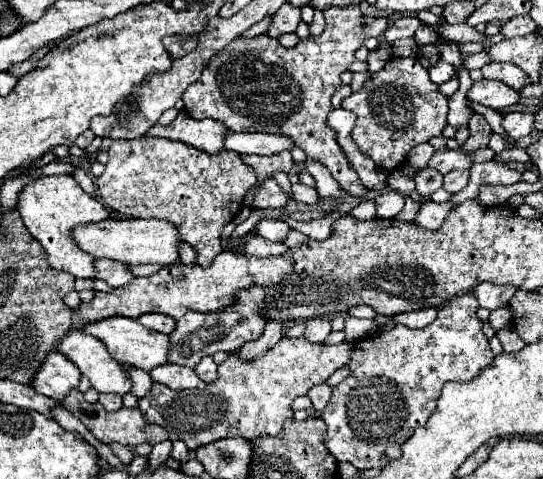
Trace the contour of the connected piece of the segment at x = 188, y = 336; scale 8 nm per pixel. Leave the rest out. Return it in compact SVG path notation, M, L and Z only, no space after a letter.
M252 285L250 289L240 289L234 295L234 305L228 305L224 311L218 313L198 313L190 311L182 319L176 321L176 329L170 335L172 349L168 355L170 363L194 367L202 357L214 355L216 351L238 351L246 341L254 341L262 335L268 317L262 315L262 303L266 299L266 291L260 285Z

